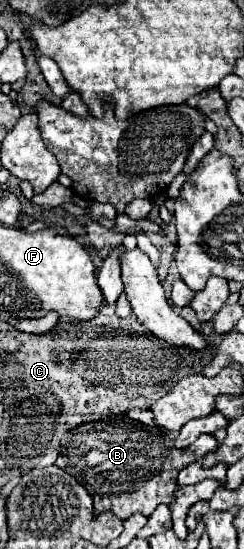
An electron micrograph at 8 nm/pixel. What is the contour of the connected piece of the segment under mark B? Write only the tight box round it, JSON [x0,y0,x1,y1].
[55,415,197,519]

